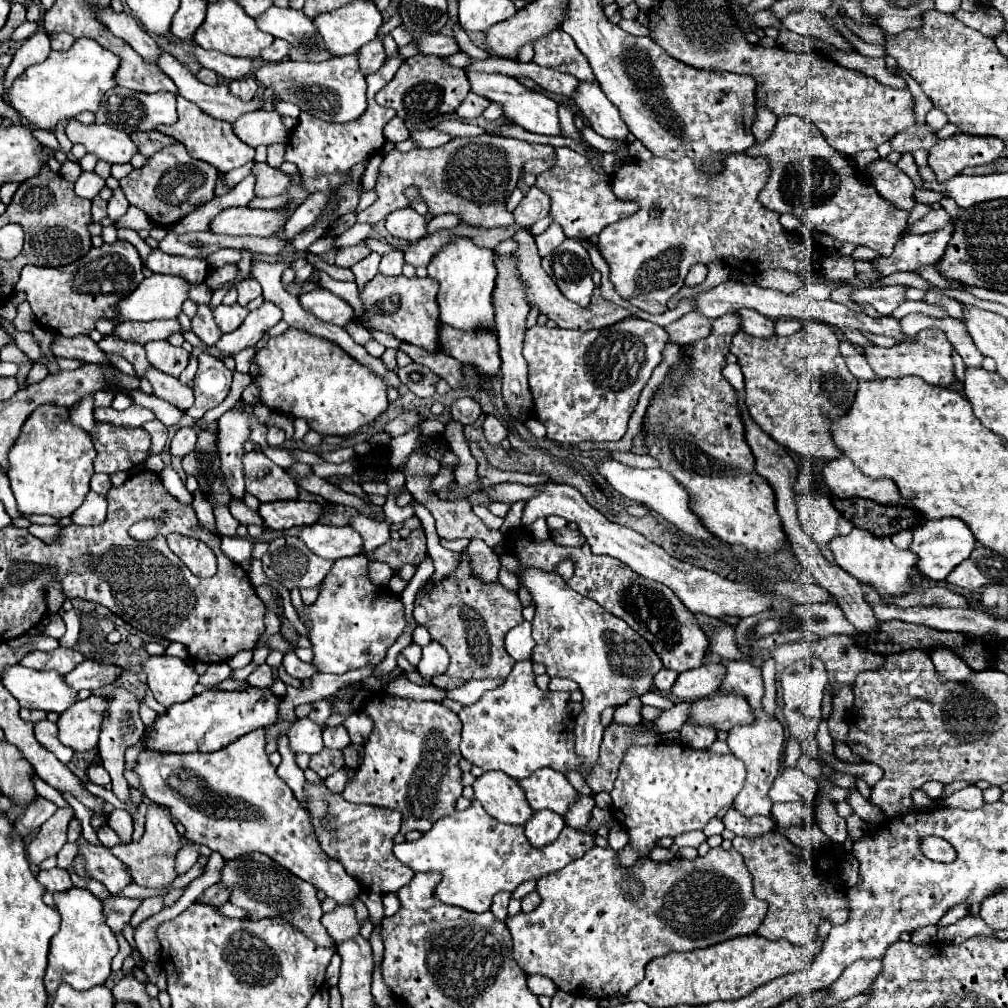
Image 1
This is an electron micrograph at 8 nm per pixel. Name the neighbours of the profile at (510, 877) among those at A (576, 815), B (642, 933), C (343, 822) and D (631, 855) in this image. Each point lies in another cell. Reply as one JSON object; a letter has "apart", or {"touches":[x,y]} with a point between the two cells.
{"A":{"touches":[573,827]},"B":{"touches":[568,863]},"C":{"touches":[401,860]},"D":"apart"}

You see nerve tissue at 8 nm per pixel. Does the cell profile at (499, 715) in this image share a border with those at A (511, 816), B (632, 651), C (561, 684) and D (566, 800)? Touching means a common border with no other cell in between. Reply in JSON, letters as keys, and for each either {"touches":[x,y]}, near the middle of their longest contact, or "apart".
{"A":{"touches":[503,773]},"B":{"touches":[574,745]},"C":{"touches":[559,691]},"D":{"touches":[541,768]}}

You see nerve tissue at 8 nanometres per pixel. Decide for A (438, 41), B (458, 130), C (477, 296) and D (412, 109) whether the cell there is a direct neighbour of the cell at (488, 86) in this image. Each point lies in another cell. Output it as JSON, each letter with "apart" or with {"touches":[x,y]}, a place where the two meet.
{"A":"apart","B":"apart","C":"apart","D":{"touches":[467,81]}}

